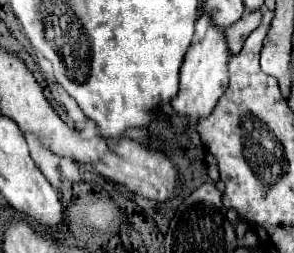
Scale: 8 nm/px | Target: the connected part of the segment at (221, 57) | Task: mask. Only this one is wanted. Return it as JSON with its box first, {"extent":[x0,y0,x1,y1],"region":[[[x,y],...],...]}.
{"extent":[171,25,229,123],"region":[[[209,25],[203,41],[189,47],[183,65],[181,65],[181,81],[179,81],[179,93],[171,101],[173,109],[179,115],[191,117],[191,123],[195,123],[199,117],[207,117],[211,109],[217,105],[219,97],[225,93],[229,75],[227,75],[227,63],[229,63],[229,47],[225,39],[225,29],[217,25]]]}

